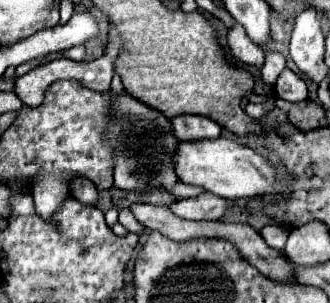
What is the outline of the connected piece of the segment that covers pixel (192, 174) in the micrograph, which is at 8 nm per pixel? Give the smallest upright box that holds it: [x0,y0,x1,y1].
[174,138,276,200]

